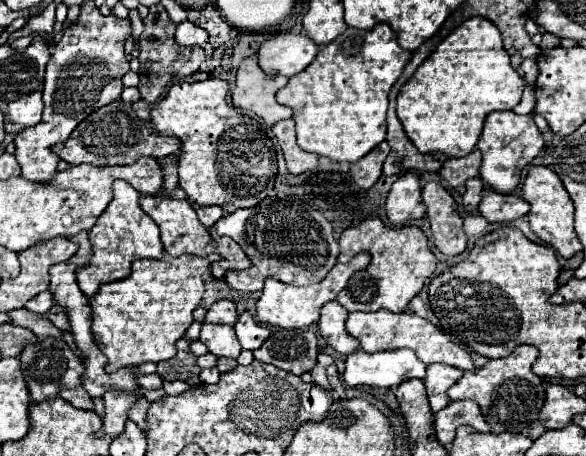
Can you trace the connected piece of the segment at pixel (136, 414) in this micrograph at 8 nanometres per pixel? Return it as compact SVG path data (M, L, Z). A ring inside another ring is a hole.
M138 393L138 403L130 409L130 419L136 423L136 425L140 425L142 429L146 429L146 409L150 407L150 403Z

